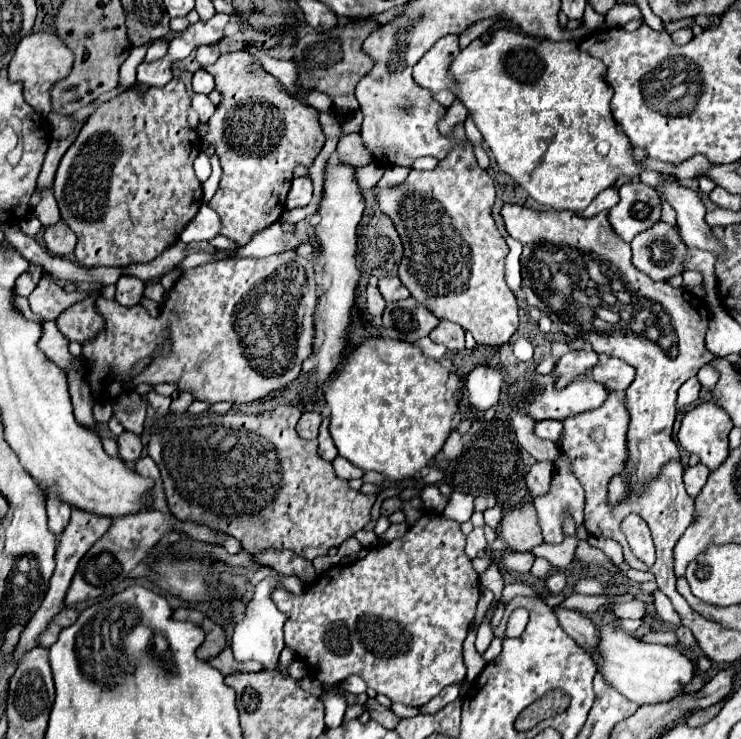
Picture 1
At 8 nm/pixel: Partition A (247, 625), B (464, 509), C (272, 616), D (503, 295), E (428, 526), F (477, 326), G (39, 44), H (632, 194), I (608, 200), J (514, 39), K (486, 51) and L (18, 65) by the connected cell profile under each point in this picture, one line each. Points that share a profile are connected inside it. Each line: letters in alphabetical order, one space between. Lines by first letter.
A C
B
D F
E
G L
H
I
J K

